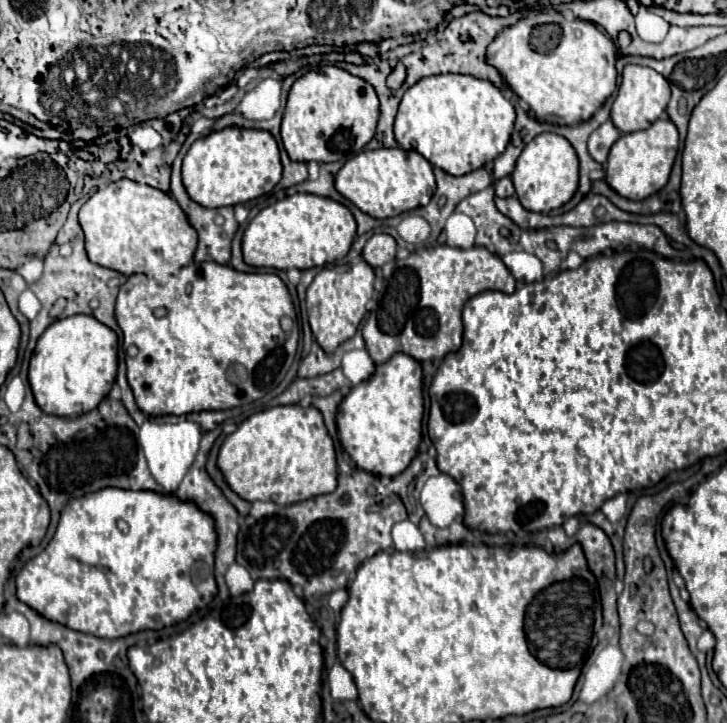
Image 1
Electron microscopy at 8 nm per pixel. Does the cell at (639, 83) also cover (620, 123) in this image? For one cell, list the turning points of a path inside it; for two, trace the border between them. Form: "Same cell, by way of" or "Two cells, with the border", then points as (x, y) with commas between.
Same cell, by way of (633, 108)

